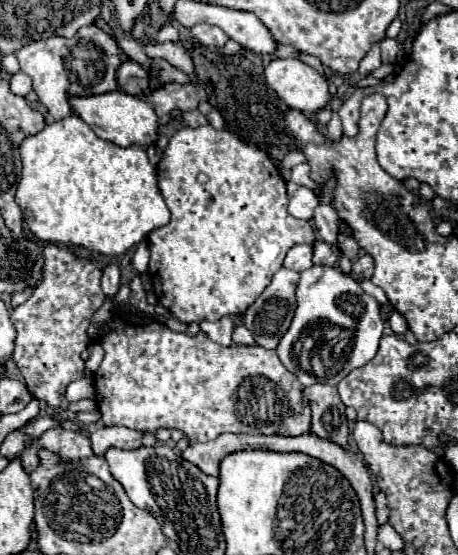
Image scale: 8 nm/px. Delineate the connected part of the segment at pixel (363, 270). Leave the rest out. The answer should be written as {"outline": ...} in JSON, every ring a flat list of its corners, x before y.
{"outline":[[362,254,358,262,354,262,354,274,358,278,370,278,374,272,374,260,370,254]]}

